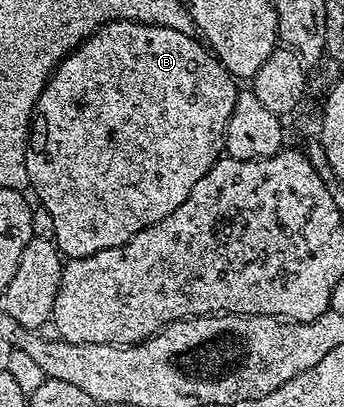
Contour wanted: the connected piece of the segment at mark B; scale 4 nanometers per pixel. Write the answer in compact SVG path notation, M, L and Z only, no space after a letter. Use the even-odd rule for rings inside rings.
M112 20L110 24L103 24L92 36L88 36L86 40L82 40L64 60L54 69L49 81L45 83L45 89L41 91L41 96L37 100L35 115L31 121L31 131L29 133L29 143L25 150L25 165L27 166L27 174L29 175L29 188L38 196L40 207L47 210L47 214L51 214L51 218L55 222L55 243L58 252L62 257L69 260L78 260L79 258L87 258L91 254L99 254L99 250L111 250L115 246L123 246L131 238L135 238L135 234L139 234L147 226L151 226L155 222L159 222L163 218L167 218L167 214L171 214L175 210L179 210L179 206L183 206L183 202L187 202L187 196L191 194L191 190L195 190L195 184L199 182L199 178L203 178L203 174L207 174L211 170L211 166L222 159L223 145L225 143L225 127L229 121L229 116L235 110L235 102L239 91L238 81L229 75L221 61L213 55L212 51L200 39L192 40L194 37L187 32L179 30L171 30L164 28L158 24L135 24L123 20Z

